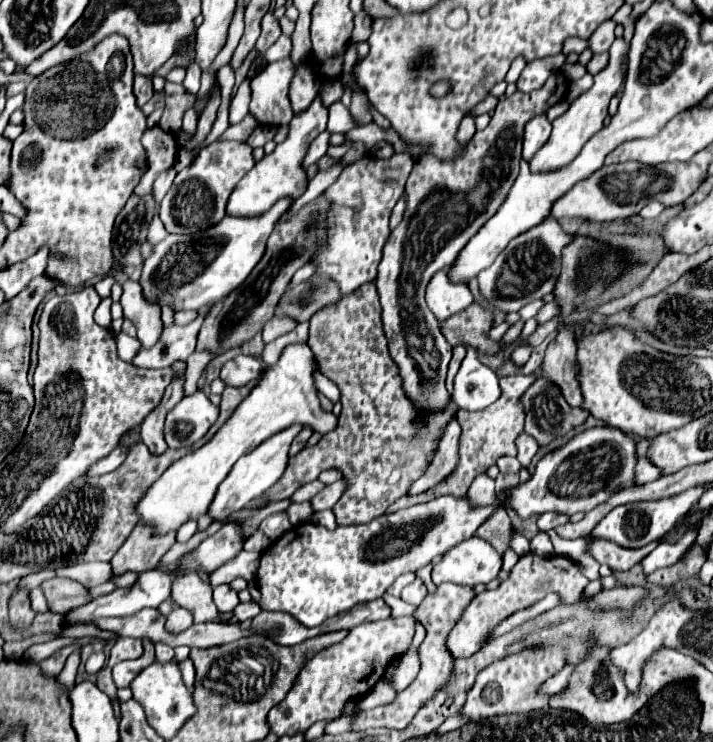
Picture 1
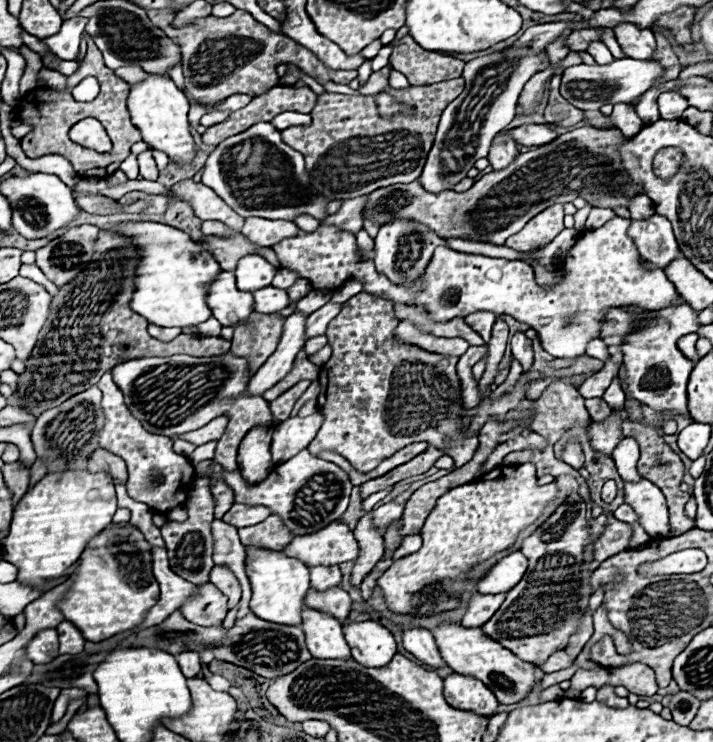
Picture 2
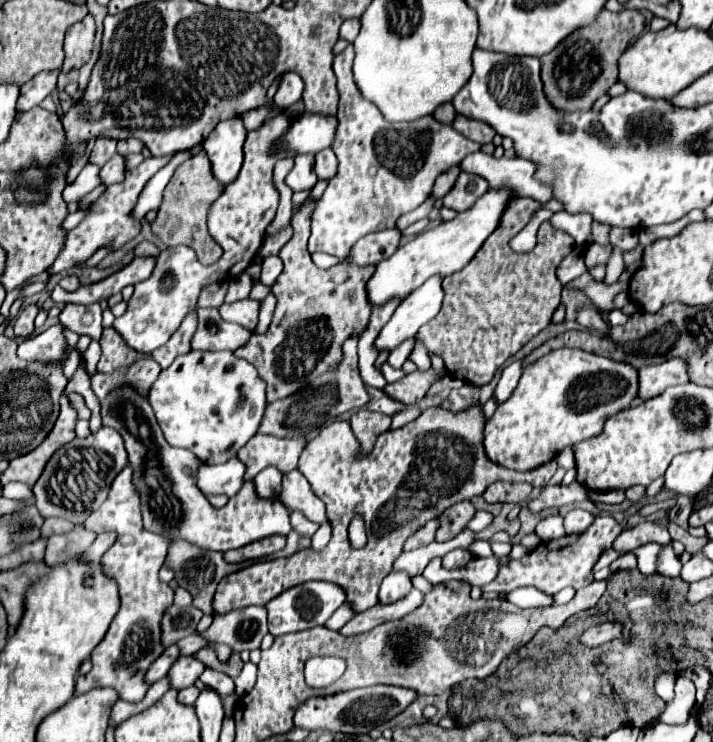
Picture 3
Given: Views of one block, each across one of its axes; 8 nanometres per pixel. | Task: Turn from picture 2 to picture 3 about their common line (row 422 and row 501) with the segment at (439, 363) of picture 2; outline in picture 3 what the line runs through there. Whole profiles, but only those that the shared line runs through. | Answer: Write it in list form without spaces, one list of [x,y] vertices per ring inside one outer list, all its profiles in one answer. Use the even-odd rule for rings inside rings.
[[[432,406],[414,422],[378,436],[374,450],[364,458],[356,456],[360,446],[348,422],[336,420],[324,426],[320,434],[310,440],[306,452],[302,452],[298,470],[310,482],[312,492],[326,504],[332,540],[324,550],[304,548],[292,556],[256,562],[226,576],[226,580],[218,584],[214,612],[230,612],[252,604],[266,606],[288,588],[310,580],[326,580],[340,586],[346,592],[346,602],[360,614],[378,604],[380,582],[390,574],[406,536],[412,536],[422,524],[438,516],[438,512],[462,500],[482,496],[486,486],[496,480],[528,482],[536,488],[550,482],[556,472],[556,460],[530,472],[516,472],[494,464],[482,446],[484,422],[482,406],[464,412],[448,412]],[[356,514],[360,514],[366,524],[368,542],[362,550],[354,550],[348,542],[348,526]]]

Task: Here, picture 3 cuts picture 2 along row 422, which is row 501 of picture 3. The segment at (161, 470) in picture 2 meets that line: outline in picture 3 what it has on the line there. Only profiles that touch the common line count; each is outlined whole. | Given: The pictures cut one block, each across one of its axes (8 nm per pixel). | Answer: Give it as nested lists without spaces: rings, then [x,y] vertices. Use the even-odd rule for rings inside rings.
[[[126,464],[126,468],[116,476],[108,498],[86,518],[84,524],[96,532],[114,530],[118,534],[114,546],[102,556],[102,566],[104,572],[118,582],[122,606],[116,614],[116,620],[110,624],[102,644],[98,644],[92,652],[92,670],[86,676],[76,678],[76,694],[84,694],[98,686],[112,686],[118,690],[122,700],[138,702],[150,688],[146,682],[150,664],[164,652],[164,646],[160,642],[160,620],[166,608],[170,608],[174,602],[174,590],[168,584],[160,582],[158,570],[166,560],[172,540],[160,534],[152,534],[142,526],[140,494],[132,484],[130,464]]]

